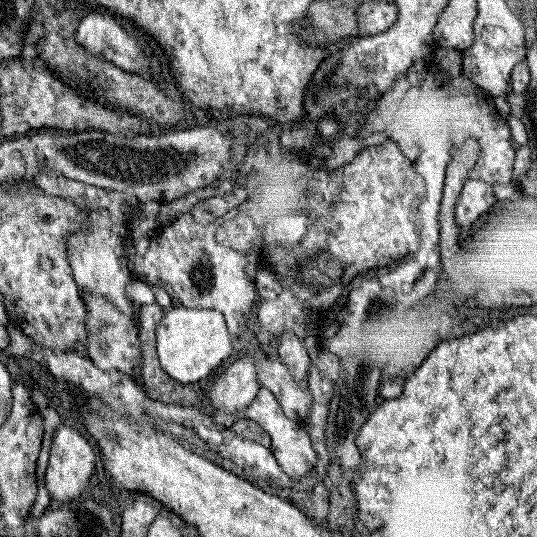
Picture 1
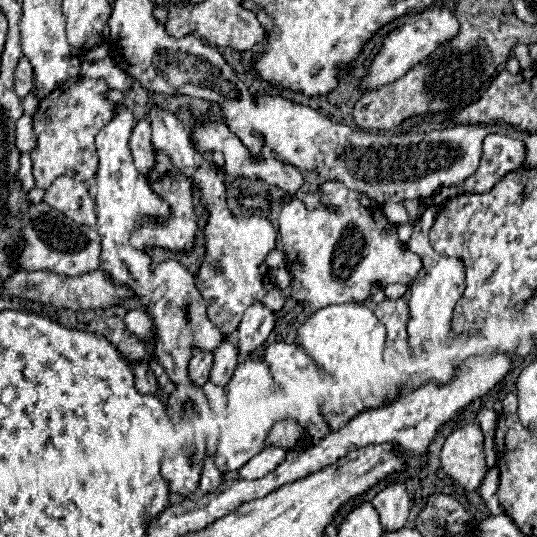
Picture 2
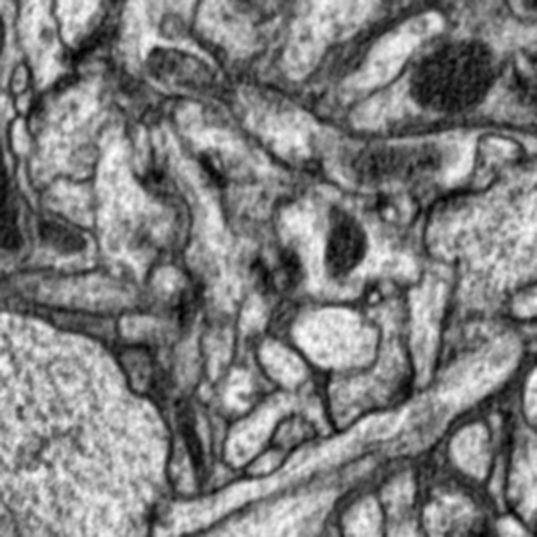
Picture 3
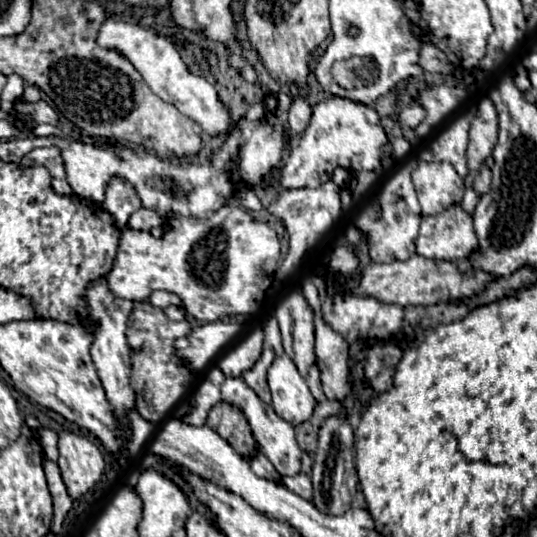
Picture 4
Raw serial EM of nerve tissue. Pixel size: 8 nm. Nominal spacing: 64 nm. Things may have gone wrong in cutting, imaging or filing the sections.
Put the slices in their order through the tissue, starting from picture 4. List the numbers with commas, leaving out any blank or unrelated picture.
4, 3, 2, 1

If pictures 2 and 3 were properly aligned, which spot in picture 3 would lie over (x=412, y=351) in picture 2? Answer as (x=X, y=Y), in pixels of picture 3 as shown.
(x=406, y=349)

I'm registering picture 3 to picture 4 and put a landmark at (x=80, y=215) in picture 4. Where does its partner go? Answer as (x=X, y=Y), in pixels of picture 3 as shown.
(x=463, y=207)

